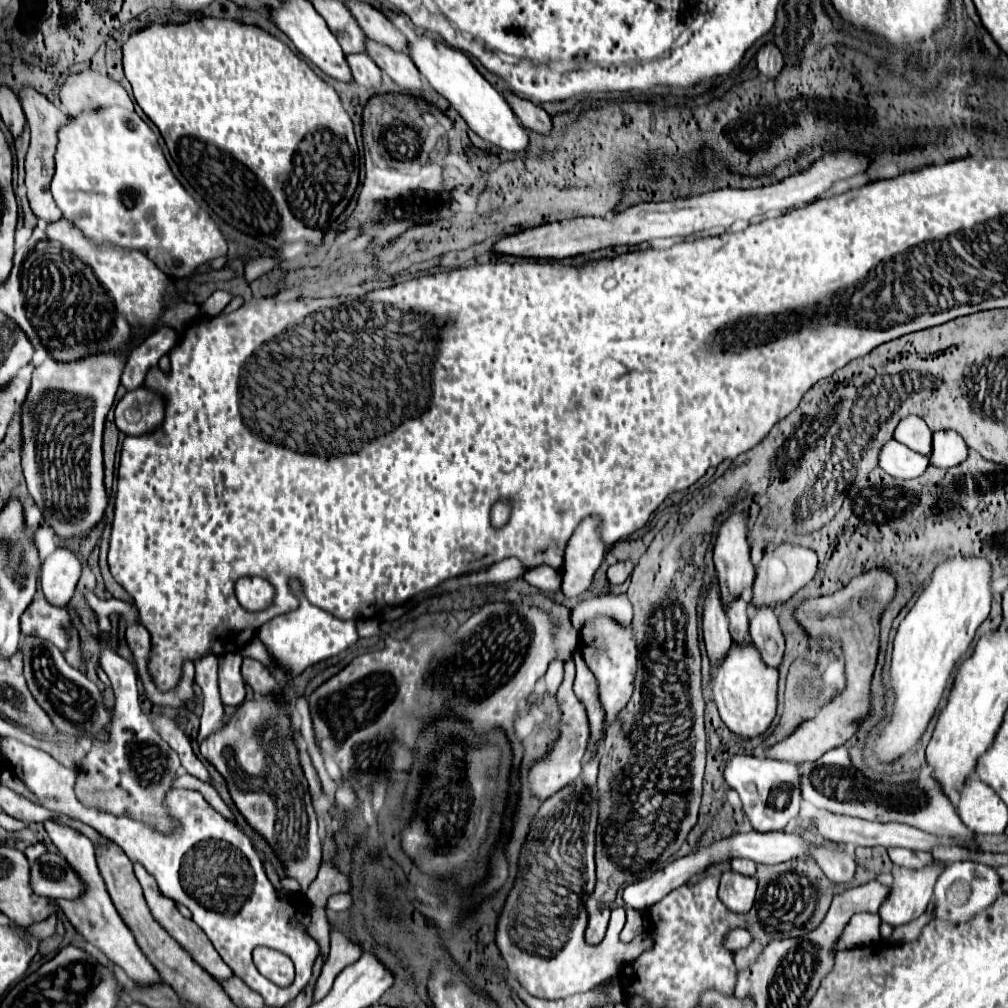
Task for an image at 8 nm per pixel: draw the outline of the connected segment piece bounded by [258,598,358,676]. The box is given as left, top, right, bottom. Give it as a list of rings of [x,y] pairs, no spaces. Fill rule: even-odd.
[[[304,598],[304,602],[300,602],[298,610],[276,616],[270,622],[266,622],[258,630],[258,636],[260,636],[260,640],[264,640],[264,644],[268,644],[268,652],[272,652],[272,656],[276,656],[276,660],[280,660],[280,664],[284,664],[284,668],[288,668],[288,672],[292,672],[292,676],[298,676],[304,668],[308,668],[320,660],[336,656],[338,652],[350,648],[358,640],[354,620],[340,620],[340,618],[308,604],[306,598]]]

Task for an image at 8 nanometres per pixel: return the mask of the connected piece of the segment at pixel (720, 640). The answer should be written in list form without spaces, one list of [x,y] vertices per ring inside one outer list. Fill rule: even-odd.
[[[718,580],[712,582],[704,602],[702,630],[704,630],[704,642],[706,642],[710,664],[712,668],[716,668],[716,664],[724,660],[724,652],[728,652],[728,648],[732,646],[732,638],[728,632],[728,618],[718,596]]]

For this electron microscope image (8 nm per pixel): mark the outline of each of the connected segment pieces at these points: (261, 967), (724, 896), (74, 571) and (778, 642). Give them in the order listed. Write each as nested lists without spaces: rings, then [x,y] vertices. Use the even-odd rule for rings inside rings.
[[[258,948],[254,952],[254,964],[256,964],[256,968],[258,968],[258,972],[262,976],[272,980],[280,988],[286,988],[294,980],[294,964],[292,964],[292,960],[286,954],[278,952],[278,950]]]
[[[724,872],[720,878],[720,890],[718,898],[730,912],[736,914],[746,914],[752,904],[754,904],[754,894],[756,894],[756,878],[742,876],[738,872]]]
[[[58,548],[44,560],[40,584],[46,600],[52,606],[64,608],[70,602],[80,578],[80,570],[80,560],[68,548]]]
[[[770,606],[752,608],[750,638],[752,638],[752,644],[756,644],[756,650],[760,652],[764,664],[770,664],[772,668],[778,668],[782,664],[784,636],[778,626],[774,608]]]

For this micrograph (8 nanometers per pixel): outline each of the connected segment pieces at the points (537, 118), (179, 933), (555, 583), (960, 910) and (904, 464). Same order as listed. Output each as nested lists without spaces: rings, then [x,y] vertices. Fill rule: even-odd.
[[[506,92],[506,98],[508,98],[508,104],[512,106],[516,118],[530,130],[536,130],[540,134],[548,134],[550,128],[552,128],[552,122],[550,122],[550,116],[544,112],[542,106],[530,102],[530,100],[524,100],[512,92]]]
[[[134,864],[134,872],[136,872],[136,878],[140,880],[140,886],[142,886],[142,890],[144,890],[144,898],[146,898],[146,902],[148,902],[148,908],[150,908],[152,916],[160,922],[160,926],[162,926],[162,928],[194,958],[194,962],[200,964],[208,974],[212,974],[212,976],[216,976],[216,978],[230,978],[230,976],[232,976],[232,970],[228,968],[228,964],[224,964],[224,960],[220,958],[220,954],[212,948],[212,942],[208,940],[208,936],[204,936],[204,932],[200,932],[200,928],[198,928],[196,924],[192,924],[192,920],[184,918],[184,916],[178,912],[176,902],[170,900],[170,898],[166,898],[166,896],[158,890],[156,880],[154,880],[152,876],[148,876],[148,872],[146,872],[140,864]]]
[[[542,564],[540,568],[532,568],[526,572],[526,578],[530,578],[530,584],[542,588],[542,590],[558,590],[562,582],[562,574],[556,572],[554,568],[548,568]]]
[[[950,862],[944,872],[940,874],[936,888],[934,888],[934,898],[936,898],[936,918],[940,920],[950,920],[950,922],[966,922],[974,918],[980,910],[988,908],[998,896],[1002,894],[1000,888],[1000,876],[992,866],[978,864],[978,862]]]
[[[890,440],[882,452],[880,452],[880,468],[884,468],[884,472],[888,472],[894,478],[916,478],[920,476],[926,466],[930,464],[930,460],[926,456],[920,456],[918,452],[910,450],[908,446]]]

